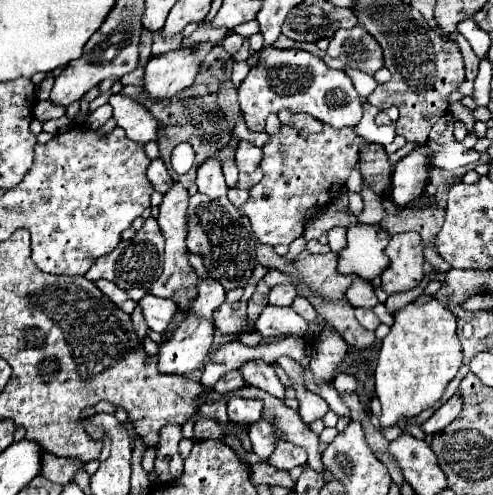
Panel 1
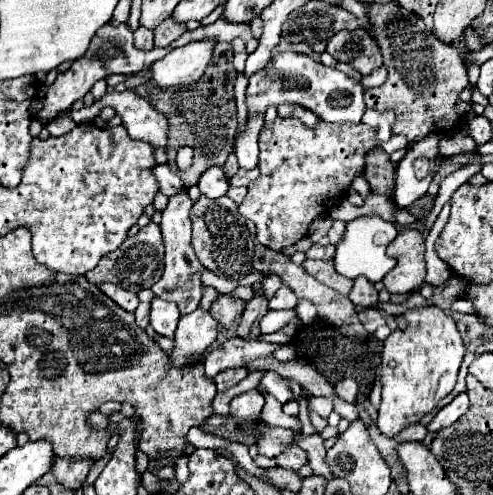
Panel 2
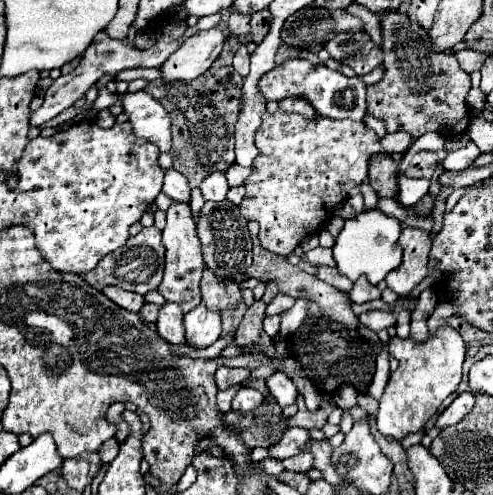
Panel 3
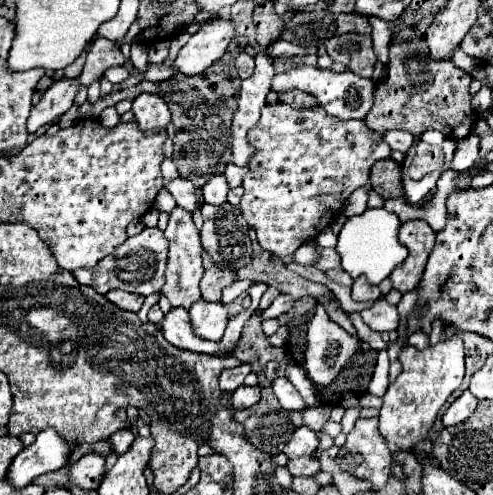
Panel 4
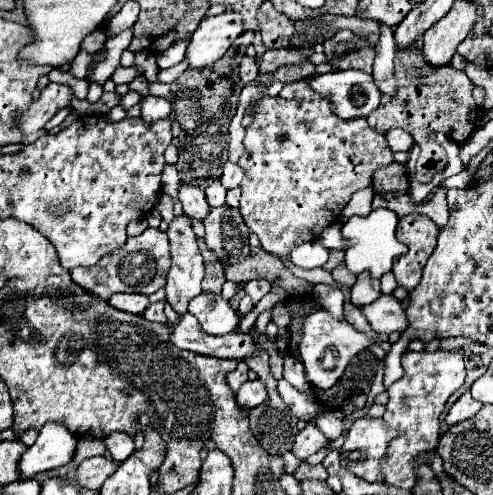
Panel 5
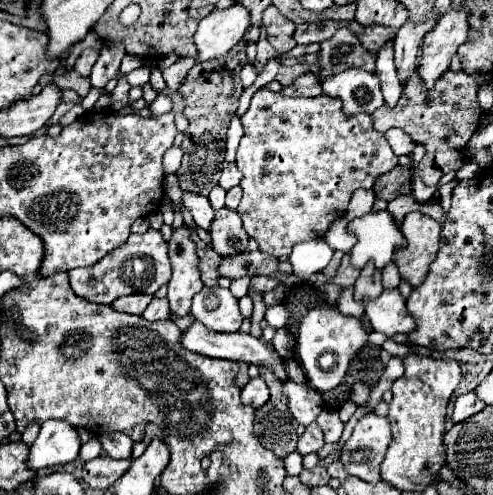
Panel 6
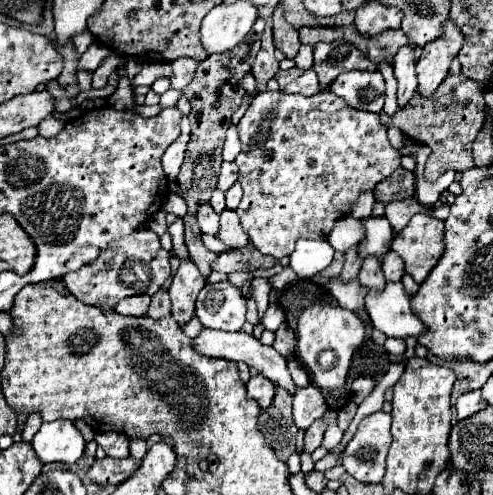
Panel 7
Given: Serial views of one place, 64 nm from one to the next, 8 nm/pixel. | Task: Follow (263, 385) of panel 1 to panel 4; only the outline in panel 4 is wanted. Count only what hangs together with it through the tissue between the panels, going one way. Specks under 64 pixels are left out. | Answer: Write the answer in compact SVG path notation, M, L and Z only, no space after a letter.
M276 378L272 382L272 388L274 388L274 394L280 400L284 410L298 410L298 412L302 412L302 410L308 408L306 402L302 400L302 396L298 394L298 390L292 386L292 382L288 378Z

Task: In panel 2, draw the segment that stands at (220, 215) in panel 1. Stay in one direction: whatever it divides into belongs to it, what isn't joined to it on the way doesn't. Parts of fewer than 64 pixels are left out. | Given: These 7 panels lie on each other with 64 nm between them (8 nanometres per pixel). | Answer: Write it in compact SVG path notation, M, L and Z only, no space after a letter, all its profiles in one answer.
M200 196L200 200L192 206L192 246L200 260L206 260L206 268L220 278L238 280L252 272L252 258L254 258L254 242L246 228L246 220L240 216L238 206L228 198L222 196L218 200L208 200Z

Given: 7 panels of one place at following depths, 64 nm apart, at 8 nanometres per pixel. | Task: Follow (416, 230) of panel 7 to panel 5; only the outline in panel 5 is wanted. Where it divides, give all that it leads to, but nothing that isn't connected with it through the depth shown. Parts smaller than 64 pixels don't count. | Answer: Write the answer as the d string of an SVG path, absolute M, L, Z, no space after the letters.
M406 214L404 218L400 218L398 238L408 246L408 252L396 258L392 272L396 276L396 282L408 292L418 286L426 260L436 248L438 232L440 228L428 216Z

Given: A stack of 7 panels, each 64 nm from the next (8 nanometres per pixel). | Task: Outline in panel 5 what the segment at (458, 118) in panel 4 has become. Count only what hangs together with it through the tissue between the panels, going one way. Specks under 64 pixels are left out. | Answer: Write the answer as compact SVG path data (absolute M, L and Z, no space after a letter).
M420 50L412 52L408 60L400 60L400 52L396 52L396 80L398 80L398 94L394 98L382 94L380 108L376 108L368 124L376 132L388 132L392 128L402 128L412 134L416 144L428 142L432 132L446 134L452 142L462 144L468 140L468 136L474 132L476 124L476 102L472 96L472 82L470 78L452 66L444 68L428 68L424 64L424 56L420 56Z

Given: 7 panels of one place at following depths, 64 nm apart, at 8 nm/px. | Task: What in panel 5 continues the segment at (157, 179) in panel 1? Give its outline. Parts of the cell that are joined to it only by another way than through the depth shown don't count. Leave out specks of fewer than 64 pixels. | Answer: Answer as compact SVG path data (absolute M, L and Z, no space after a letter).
M182 184L178 196L180 196L180 200L182 200L182 206L184 206L184 214L186 214L186 216L196 218L196 220L200 220L200 222L206 220L206 216L210 214L210 206L208 206L208 202L206 202L204 190L200 190L200 188L196 188L196 186Z

